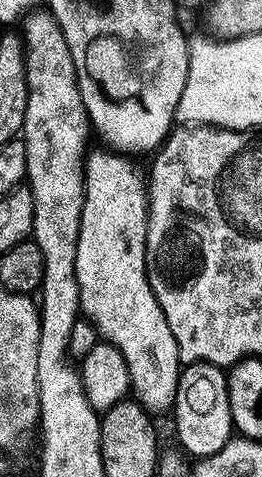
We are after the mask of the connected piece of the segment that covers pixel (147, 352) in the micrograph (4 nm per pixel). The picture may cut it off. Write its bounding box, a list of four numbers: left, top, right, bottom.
[75,150,183,414]

